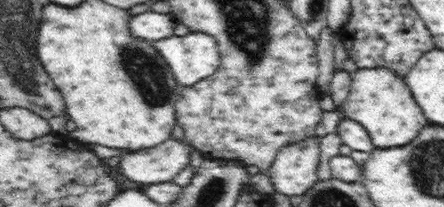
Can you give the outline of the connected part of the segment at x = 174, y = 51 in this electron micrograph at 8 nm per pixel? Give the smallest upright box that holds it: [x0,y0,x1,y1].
[152,31,220,87]

